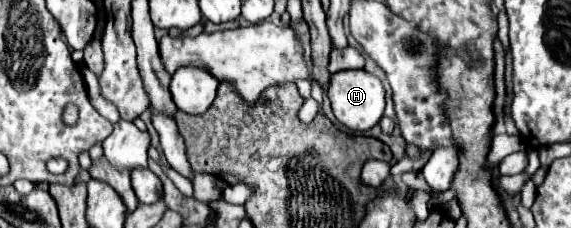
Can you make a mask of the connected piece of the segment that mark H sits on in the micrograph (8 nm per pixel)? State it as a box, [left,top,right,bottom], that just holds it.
[327,69,385,131]

